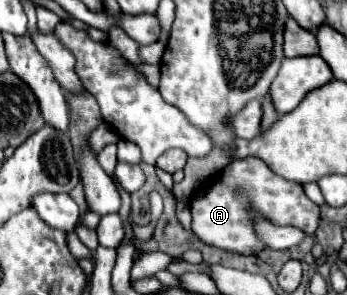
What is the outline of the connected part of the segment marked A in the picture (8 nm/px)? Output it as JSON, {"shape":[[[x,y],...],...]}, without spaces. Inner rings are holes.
{"shape":[[[247,156],[243,160],[235,160],[223,170],[209,188],[199,188],[191,198],[191,216],[193,216],[193,232],[207,244],[241,252],[241,254],[258,254],[266,248],[265,244],[253,234],[249,222],[249,208],[257,214],[263,214],[273,224],[279,226],[295,226],[305,234],[315,236],[315,228],[319,226],[319,206],[313,204],[301,184],[279,178],[263,160],[255,156]]]}

